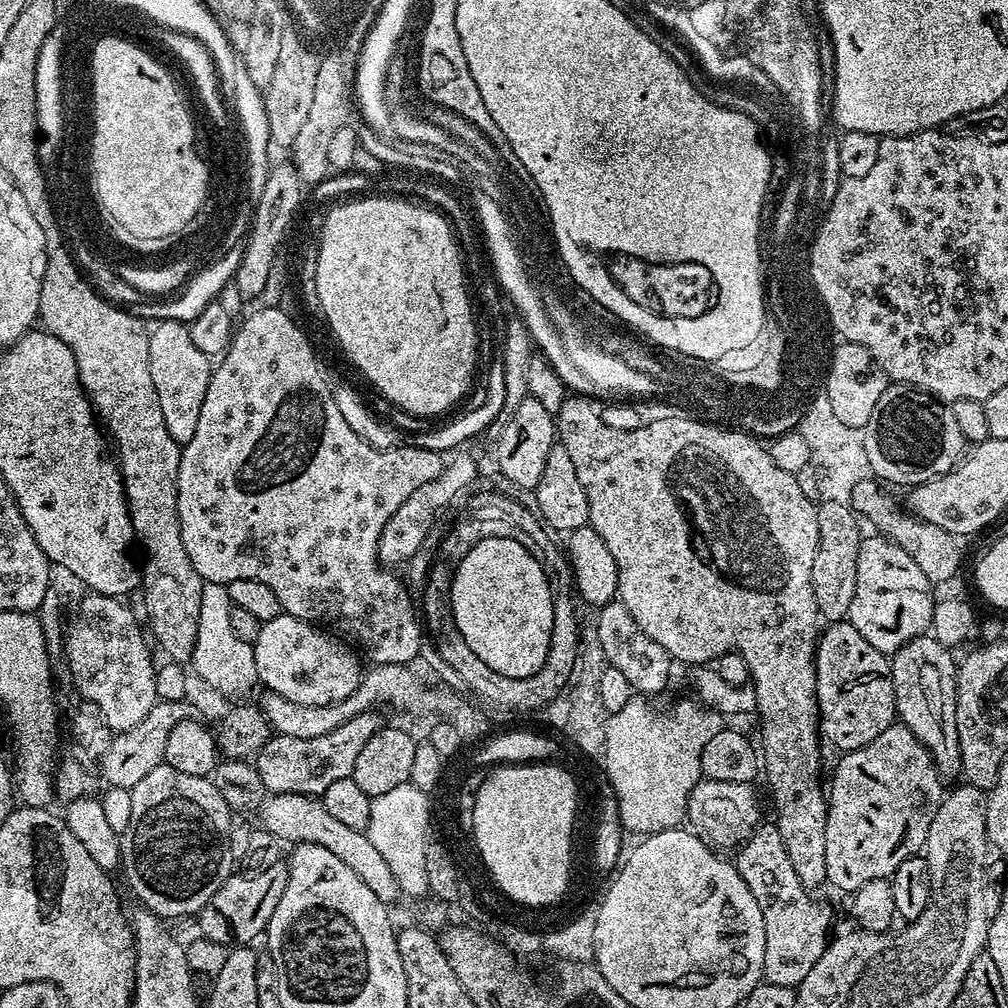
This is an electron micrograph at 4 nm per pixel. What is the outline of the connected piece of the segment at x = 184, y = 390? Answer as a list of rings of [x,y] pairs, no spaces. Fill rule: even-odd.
[[[178,320],[159,321],[149,331],[148,349],[150,350],[150,379],[154,382],[154,390],[158,390],[158,402],[162,406],[162,418],[166,422],[166,430],[170,430],[170,438],[174,442],[186,445],[194,438],[194,429],[198,427],[198,414],[202,410],[202,398],[206,398],[206,390],[210,386],[210,378],[214,371],[213,361],[194,342],[188,333],[188,324]]]

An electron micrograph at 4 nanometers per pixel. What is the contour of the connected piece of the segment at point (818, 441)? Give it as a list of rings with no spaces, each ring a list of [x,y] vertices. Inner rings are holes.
[[[820,394],[808,404],[798,425],[798,431],[809,444],[811,459],[820,467],[820,495],[824,500],[848,504],[854,486],[869,479],[872,467],[866,458],[866,442],[861,429],[838,422],[834,406],[830,406],[827,395]],[[841,464],[841,468],[836,468]],[[832,467],[832,468],[831,468]]]

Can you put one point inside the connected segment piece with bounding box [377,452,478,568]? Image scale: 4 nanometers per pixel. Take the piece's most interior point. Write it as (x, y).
(403, 534)

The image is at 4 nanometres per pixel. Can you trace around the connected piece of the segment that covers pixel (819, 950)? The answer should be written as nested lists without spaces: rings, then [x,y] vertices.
[[[775,826],[757,827],[739,845],[736,854],[736,868],[746,886],[750,886],[750,894],[754,894],[762,910],[762,922],[766,926],[763,979],[774,986],[795,989],[804,981],[806,974],[810,974],[814,962],[818,962],[818,958],[822,958],[828,948],[832,912],[826,905],[812,900],[813,893],[799,881]]]

